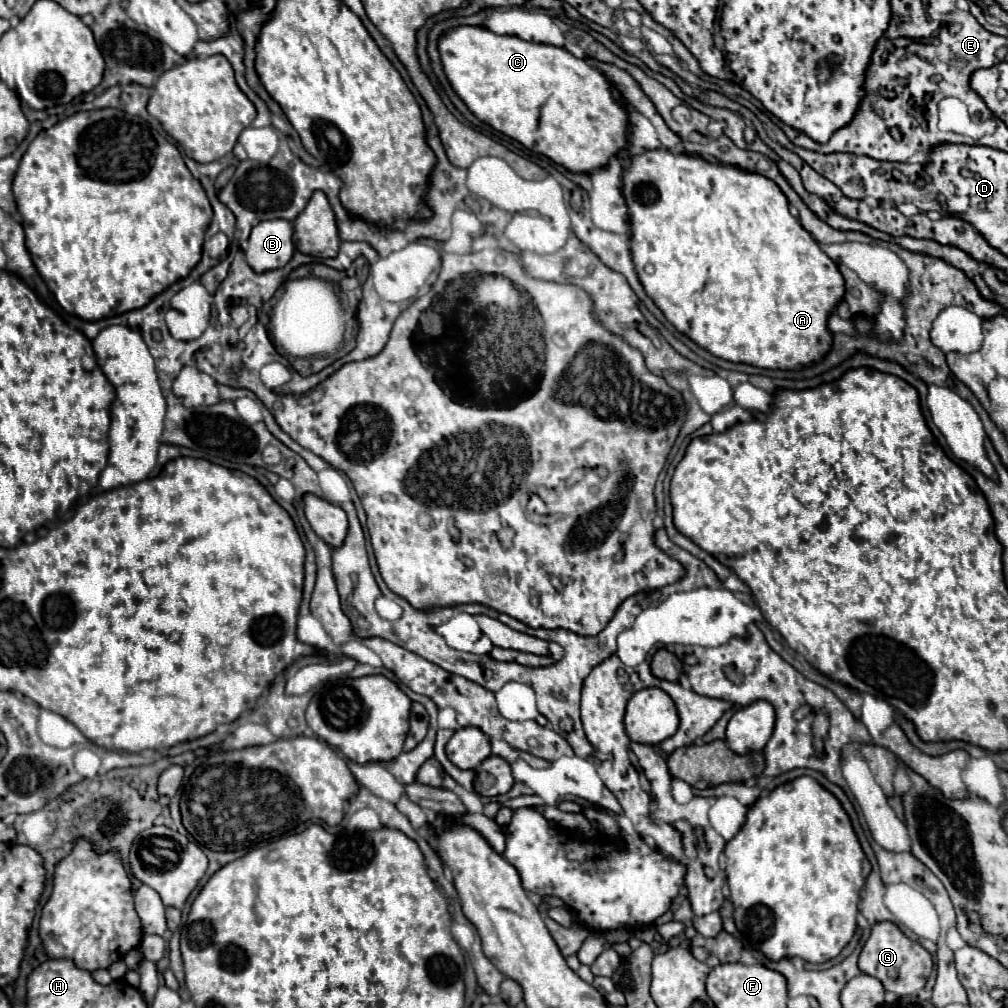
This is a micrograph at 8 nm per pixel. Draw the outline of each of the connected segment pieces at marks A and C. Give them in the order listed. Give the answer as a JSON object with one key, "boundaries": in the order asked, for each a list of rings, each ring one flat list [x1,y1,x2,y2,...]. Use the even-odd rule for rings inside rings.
{"boundaries":[[[665,148,645,150,639,156,631,158,629,168,623,170,621,176,621,194,625,198,629,210,629,246,631,258,643,284,647,296,657,304,657,308,665,314,665,318,683,334,687,334,697,346,707,350,709,354,729,360,743,362,757,368,779,368,779,370,795,370,807,366,811,362,821,360,831,348,831,332,827,328,827,318,839,304,845,294,845,282,837,268,837,264,819,248,815,238,799,224,797,218,789,212,789,200,783,196,781,188,767,180,767,176,759,176,757,172,743,172,731,164,709,162,699,154,671,154]],[[457,26,457,28,449,28,439,36,439,54,441,54,441,64,443,64,443,72,449,80,449,84,453,86,455,94,467,104,467,108,485,124,493,126,495,130,507,134,509,138,521,142,525,148,539,152,547,158,551,158,555,164,565,166,571,172,589,172,593,168,603,168,609,162,609,156,617,154,621,148,627,146,627,112,625,106,617,100,613,100,611,96,611,82,593,66,589,66,583,58,575,58,573,54,569,54,567,50,559,48,559,46,551,46,551,44,535,44,535,42,525,42,517,36,499,36,487,28,481,26]]]}

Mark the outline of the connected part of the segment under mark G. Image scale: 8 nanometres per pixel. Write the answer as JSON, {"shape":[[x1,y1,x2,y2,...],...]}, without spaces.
{"shape":[[879,922,873,926,871,936,859,954,859,968,861,972,881,980,885,990,897,996,905,996,925,986,933,970,933,960,931,960,931,954,921,944,909,940,893,922]]}

